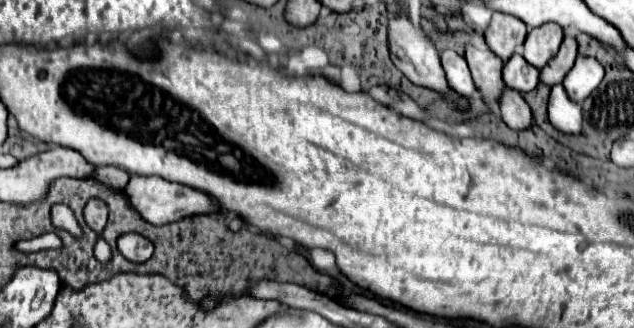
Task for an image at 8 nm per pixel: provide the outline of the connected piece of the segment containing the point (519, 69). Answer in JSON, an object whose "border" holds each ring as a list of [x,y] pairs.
{"border":[[[515,53],[503,65],[503,81],[511,89],[527,93],[527,91],[537,87],[537,83],[539,83],[539,71],[533,65],[529,65],[519,53]]]}

